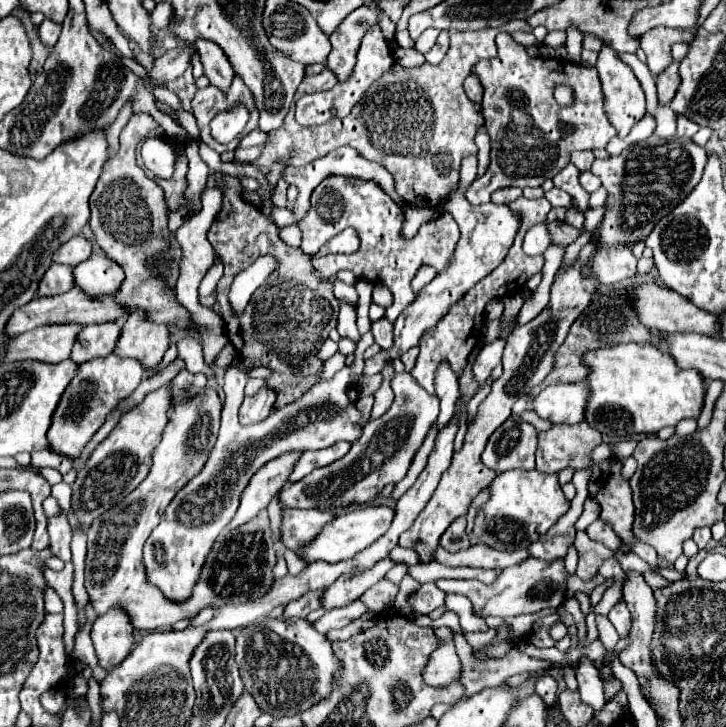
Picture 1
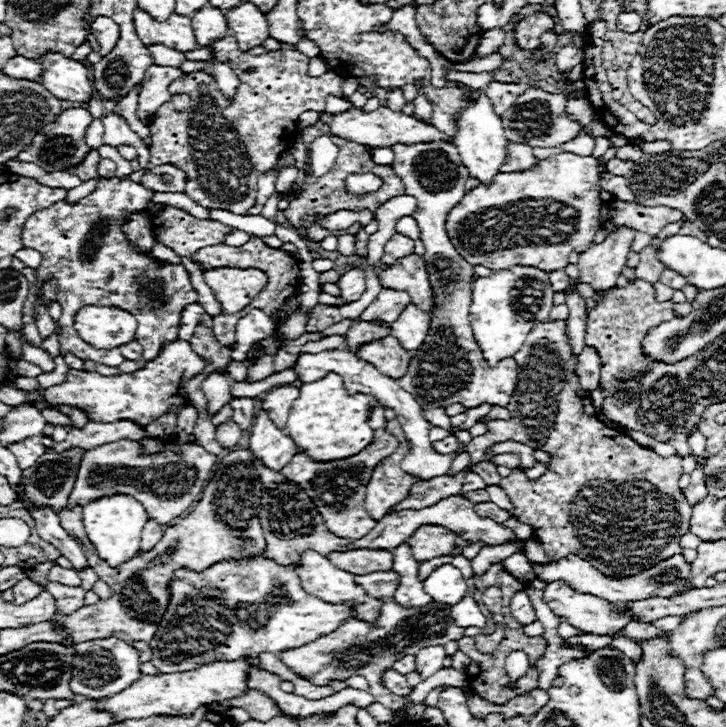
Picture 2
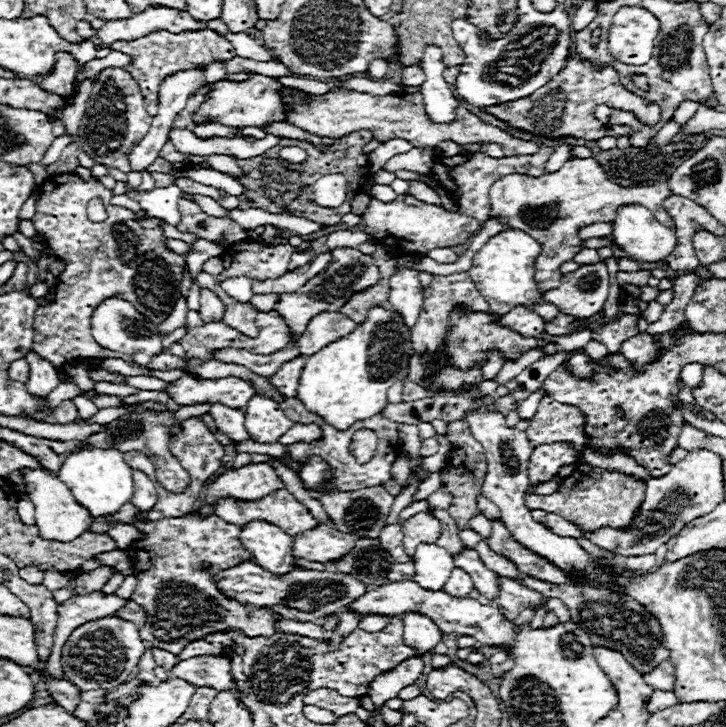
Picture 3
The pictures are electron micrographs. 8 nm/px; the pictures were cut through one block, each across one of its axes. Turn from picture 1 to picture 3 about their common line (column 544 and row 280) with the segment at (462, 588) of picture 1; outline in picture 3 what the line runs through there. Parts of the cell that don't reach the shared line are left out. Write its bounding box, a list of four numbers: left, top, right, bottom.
[542,262,608,318]

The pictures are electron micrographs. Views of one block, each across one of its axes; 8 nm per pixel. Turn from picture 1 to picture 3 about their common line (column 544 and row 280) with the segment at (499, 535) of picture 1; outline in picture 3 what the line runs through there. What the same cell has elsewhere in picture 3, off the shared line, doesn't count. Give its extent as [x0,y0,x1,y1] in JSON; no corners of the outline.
[468,230,542,316]

